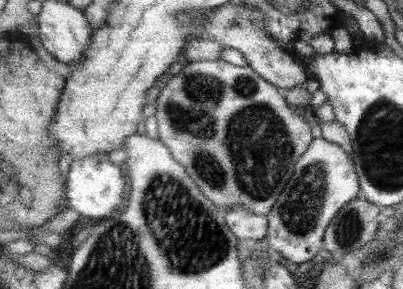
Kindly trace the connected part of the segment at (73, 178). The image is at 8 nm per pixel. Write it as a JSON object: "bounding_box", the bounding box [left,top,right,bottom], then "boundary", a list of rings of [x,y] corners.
{"bounding_box":[67,156,123,223],"boundary":[[[87,156],[72,161],[67,176],[67,198],[69,207],[80,213],[84,223],[87,219],[110,218],[113,211],[123,203],[123,173],[111,160],[102,157]]]}

